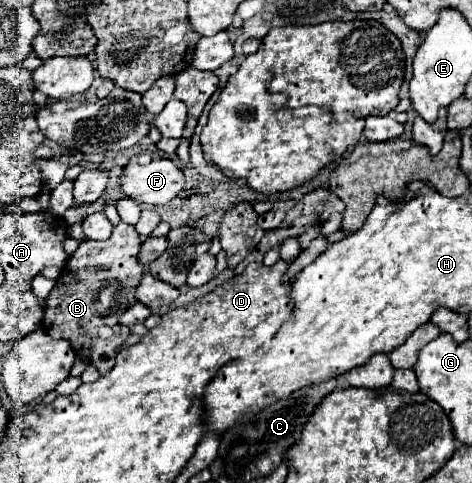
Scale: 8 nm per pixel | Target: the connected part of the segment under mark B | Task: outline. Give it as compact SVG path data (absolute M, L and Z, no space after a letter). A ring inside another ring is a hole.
M122 220L114 226L108 240L82 240L46 298L42 320L46 334L68 340L74 352L80 358L84 352L100 374L106 374L114 366L116 352L130 334L130 330L120 326L118 320L128 306L136 304L136 288L146 274L146 266L138 260L140 244L142 240L136 228Z

